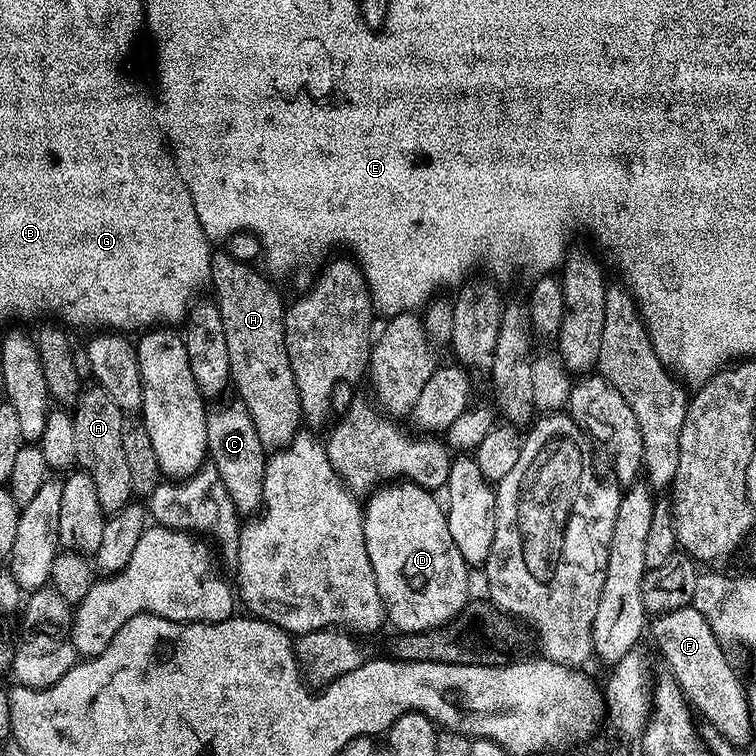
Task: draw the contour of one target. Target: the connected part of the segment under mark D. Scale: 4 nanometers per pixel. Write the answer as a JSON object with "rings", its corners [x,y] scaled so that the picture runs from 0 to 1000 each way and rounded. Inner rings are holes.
{"rings":[[[513,638],[497,647],[485,657],[480,668],[481,705],[484,706],[484,733],[489,733],[489,749],[495,749],[495,765],[500,770],[500,786],[508,798],[508,808],[516,825],[530,837],[562,836],[570,831],[582,831],[594,825],[615,808],[614,798],[619,794],[619,757],[622,747],[614,742],[611,733],[606,733],[606,722],[601,722],[601,712],[595,712],[595,696],[593,694],[593,680],[586,665],[575,661],[573,652],[563,646],[554,646],[544,638]]]}

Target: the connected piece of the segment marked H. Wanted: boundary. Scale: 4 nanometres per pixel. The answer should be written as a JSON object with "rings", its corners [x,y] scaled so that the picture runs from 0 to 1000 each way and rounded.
{"rings":[[[287,332],[280,340],[278,381],[286,385],[283,396],[294,415],[294,438],[299,442],[299,468],[304,474],[306,512],[310,519],[312,513],[311,522],[325,537],[349,594],[364,595],[378,591],[398,570],[399,537],[394,511],[389,505],[389,489],[384,489],[384,474],[378,468],[376,451],[378,397],[370,393],[369,384],[358,376],[361,372],[348,358],[345,360],[302,333]]]}

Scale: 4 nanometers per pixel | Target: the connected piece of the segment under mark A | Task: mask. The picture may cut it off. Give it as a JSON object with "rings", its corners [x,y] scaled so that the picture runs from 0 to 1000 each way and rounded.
{"rings":[[[131,511],[112,512],[98,533],[94,546],[98,563],[98,586],[101,614],[115,616],[124,632],[124,644],[130,648],[130,667],[140,680],[161,675],[176,660],[172,643],[172,615],[167,611],[167,601],[161,595],[161,563],[167,548]]]}

